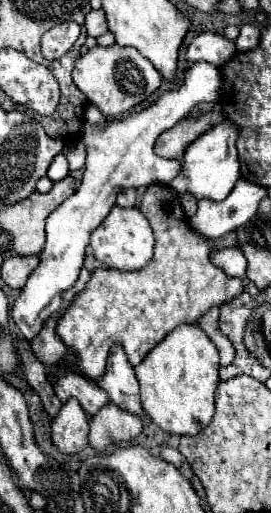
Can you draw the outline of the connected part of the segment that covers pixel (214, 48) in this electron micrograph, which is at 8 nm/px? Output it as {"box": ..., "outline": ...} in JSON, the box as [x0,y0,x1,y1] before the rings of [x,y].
{"box":[186,33,236,67],"outline":[[[200,33],[188,47],[186,51],[186,59],[188,61],[208,61],[216,67],[220,67],[222,63],[226,63],[232,55],[236,53],[236,45],[226,39],[220,33]]]}

